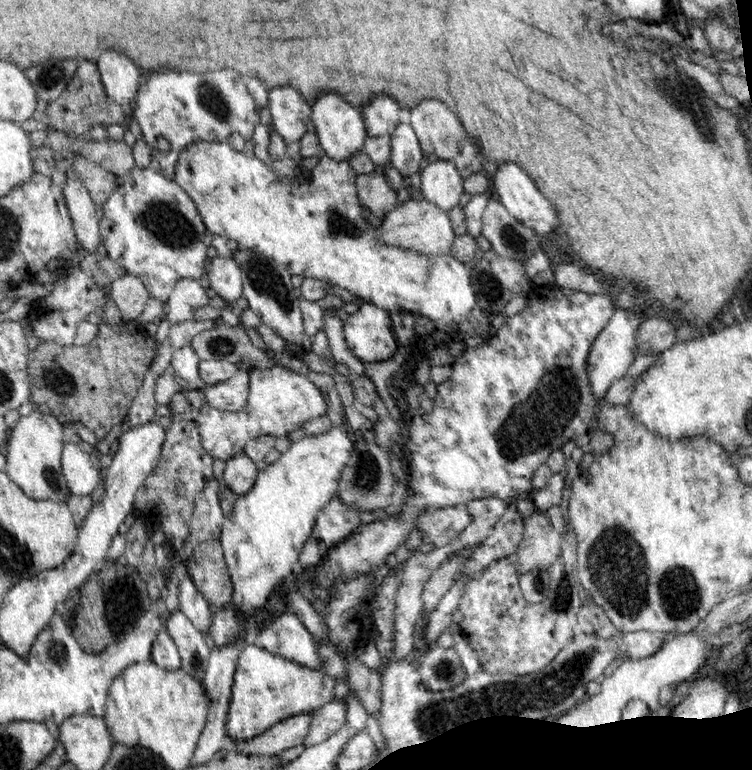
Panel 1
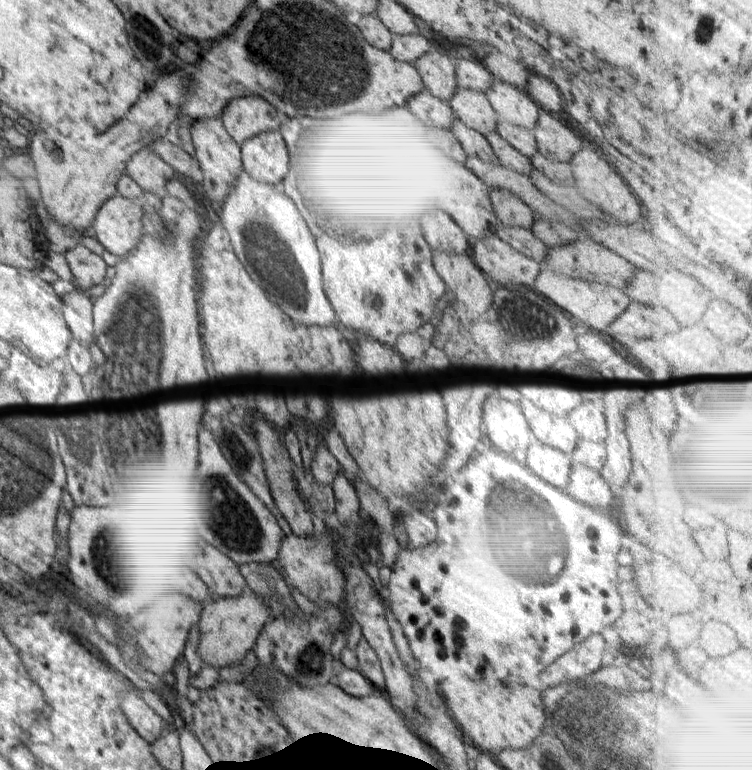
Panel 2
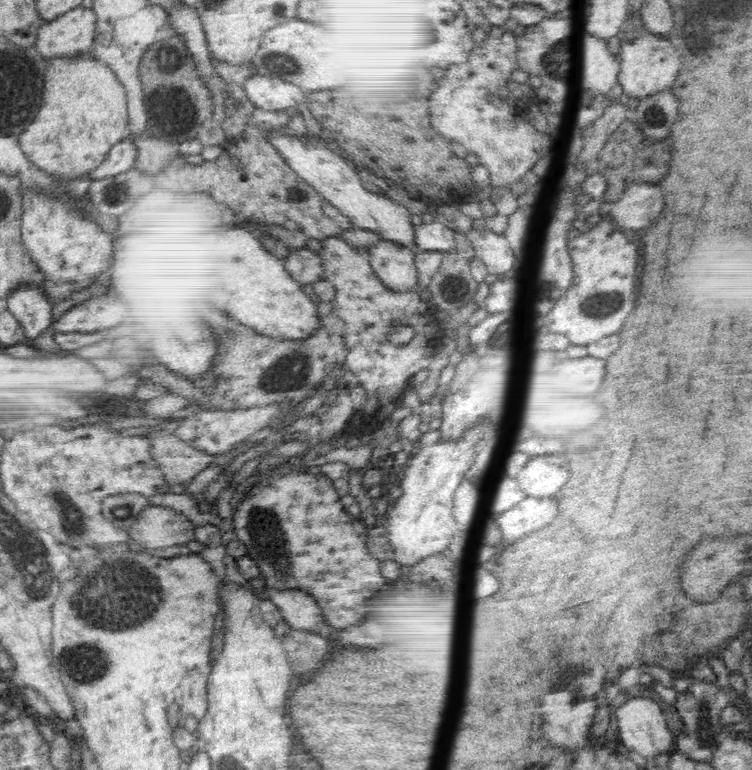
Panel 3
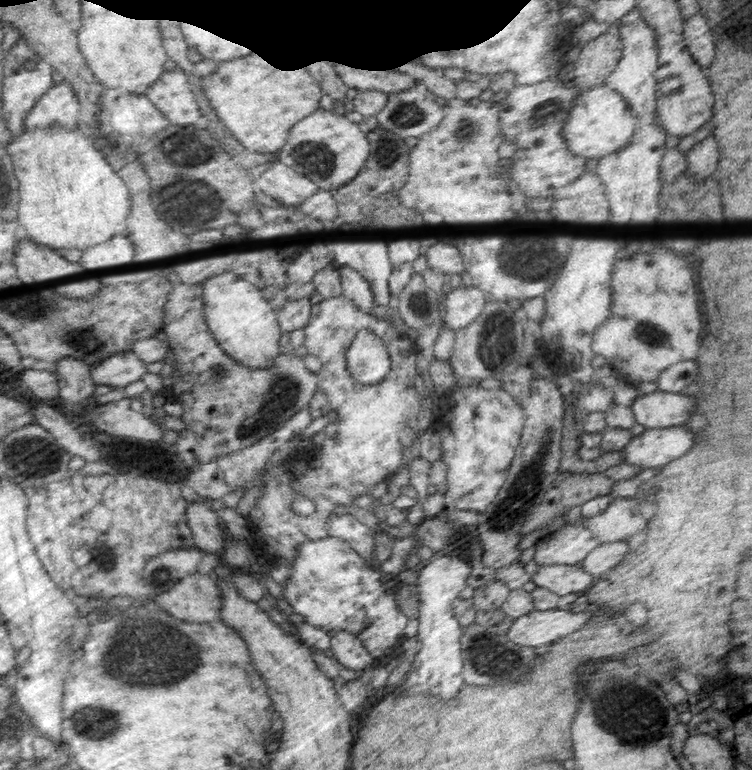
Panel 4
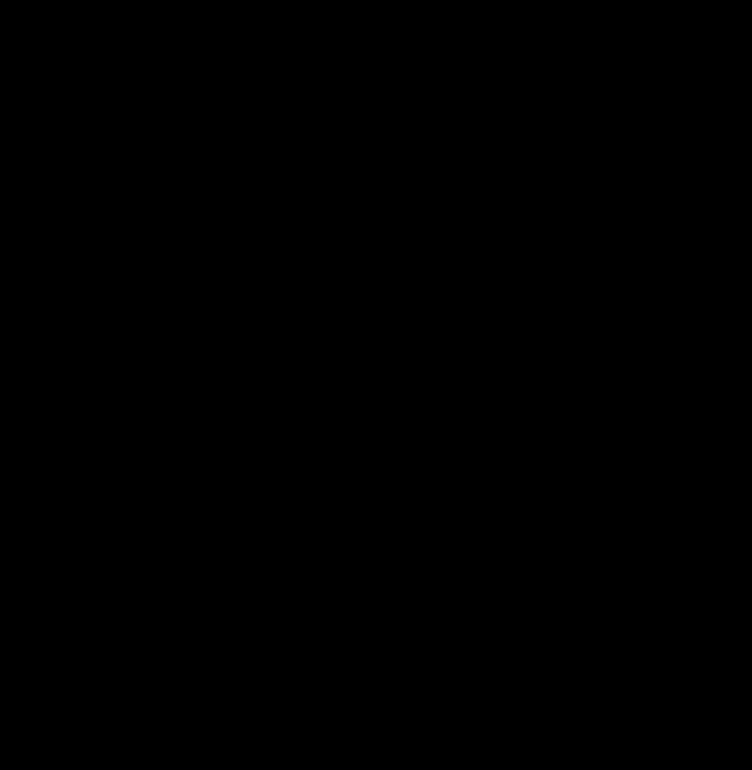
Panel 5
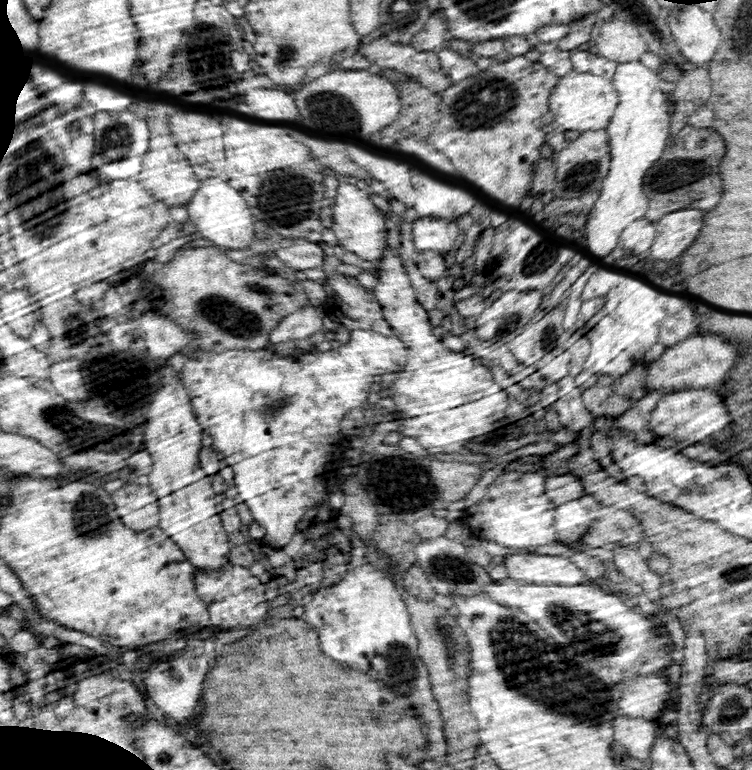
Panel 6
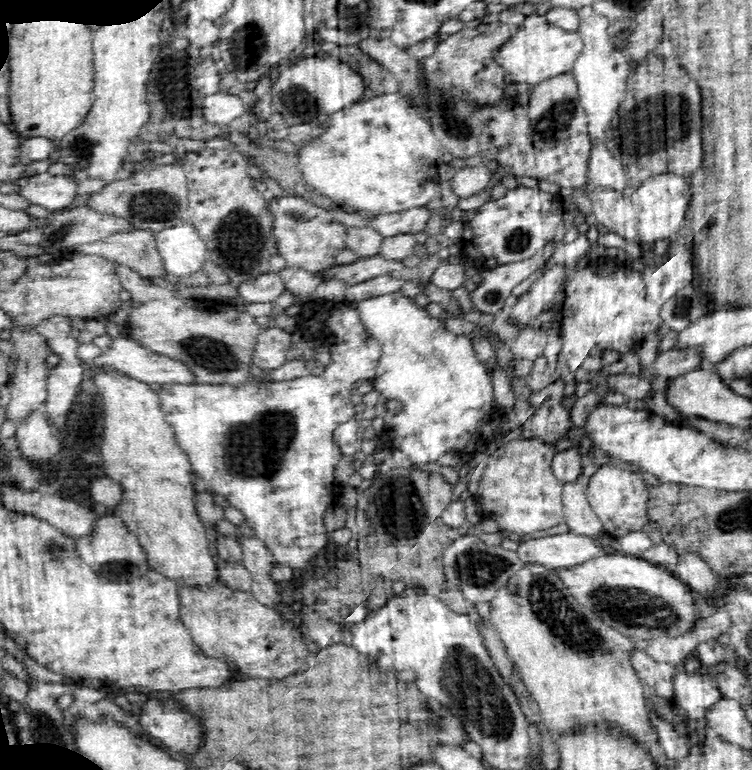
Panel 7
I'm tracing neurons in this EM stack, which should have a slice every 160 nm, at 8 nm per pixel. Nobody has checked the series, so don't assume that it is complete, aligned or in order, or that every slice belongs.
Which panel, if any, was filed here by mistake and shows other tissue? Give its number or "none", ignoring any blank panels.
2

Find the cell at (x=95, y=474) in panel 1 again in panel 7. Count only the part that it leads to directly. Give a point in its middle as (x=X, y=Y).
(x=220, y=108)

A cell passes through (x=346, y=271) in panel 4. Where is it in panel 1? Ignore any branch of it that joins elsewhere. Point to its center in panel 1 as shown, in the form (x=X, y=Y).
(x=230, y=394)

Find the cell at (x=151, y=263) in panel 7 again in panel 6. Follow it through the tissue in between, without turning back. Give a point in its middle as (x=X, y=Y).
(x=169, y=176)

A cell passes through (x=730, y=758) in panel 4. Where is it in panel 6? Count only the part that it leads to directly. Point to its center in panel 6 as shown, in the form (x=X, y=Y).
(x=637, y=735)

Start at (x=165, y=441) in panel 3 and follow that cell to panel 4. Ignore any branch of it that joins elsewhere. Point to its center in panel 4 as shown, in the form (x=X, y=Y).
(x=206, y=527)

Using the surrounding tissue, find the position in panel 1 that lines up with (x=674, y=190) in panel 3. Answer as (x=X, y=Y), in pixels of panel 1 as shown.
(x=98, y=44)

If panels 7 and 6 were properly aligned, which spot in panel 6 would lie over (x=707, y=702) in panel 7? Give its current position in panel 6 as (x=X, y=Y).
(x=673, y=756)

